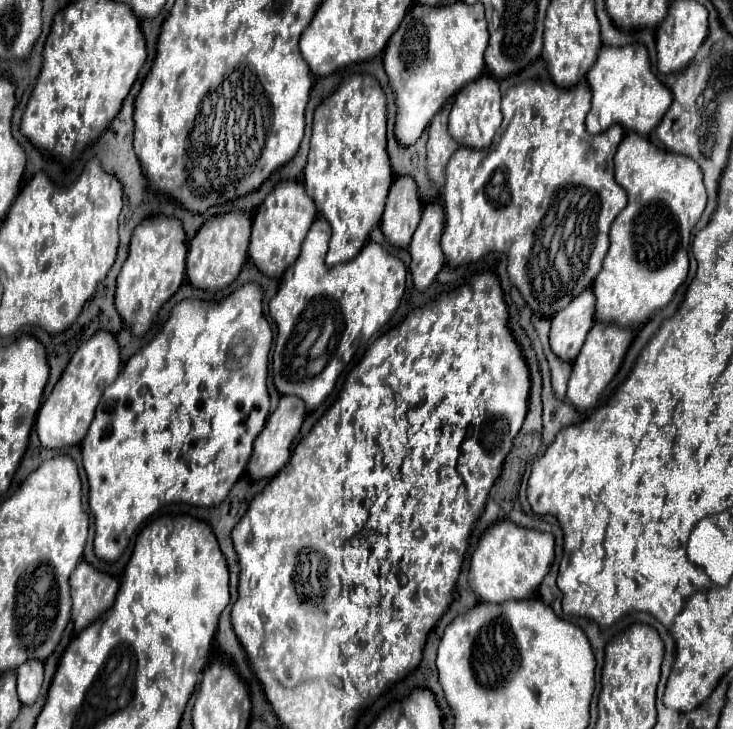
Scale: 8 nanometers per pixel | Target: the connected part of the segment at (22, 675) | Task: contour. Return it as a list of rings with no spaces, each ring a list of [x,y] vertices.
[[[38,660],[24,662],[18,670],[18,696],[22,704],[34,704],[38,700],[42,680],[44,680],[44,666]]]

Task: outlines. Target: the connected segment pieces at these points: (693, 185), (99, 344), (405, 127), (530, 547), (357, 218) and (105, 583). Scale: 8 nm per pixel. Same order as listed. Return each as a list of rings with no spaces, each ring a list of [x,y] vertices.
[[[634,132],[626,134],[618,146],[618,152],[614,156],[614,176],[616,182],[628,192],[628,204],[610,228],[610,248],[600,274],[592,284],[592,292],[596,296],[594,318],[606,324],[612,322],[624,328],[636,328],[648,322],[654,312],[666,308],[674,298],[678,286],[686,280],[690,234],[706,208],[708,194],[702,182],[702,172],[692,158],[660,150],[646,136]]]
[[[98,330],[90,340],[86,340],[70,358],[64,374],[56,382],[52,394],[42,404],[36,430],[44,448],[64,448],[80,444],[86,436],[90,422],[94,418],[94,410],[102,398],[102,392],[120,372],[120,348],[116,338],[110,332]]]
[[[456,2],[448,6],[422,6],[414,4],[406,18],[402,20],[400,28],[392,34],[386,50],[384,50],[384,70],[388,74],[388,82],[394,90],[396,98],[396,122],[394,122],[394,136],[400,146],[414,144],[430,120],[438,114],[438,110],[454,96],[462,86],[474,82],[484,72],[484,50],[488,46],[488,30],[484,20],[484,6],[482,4],[466,4]]]
[[[500,520],[486,530],[470,558],[470,586],[486,604],[504,604],[508,600],[534,598],[540,582],[554,560],[554,536],[548,532],[516,526],[510,520]]]
[[[356,74],[352,80],[342,82],[338,90],[318,106],[314,114],[308,164],[304,168],[304,188],[314,200],[318,214],[324,216],[332,228],[326,266],[332,268],[340,262],[352,260],[368,242],[370,230],[380,222],[392,180],[394,174],[386,152],[386,96],[372,76]]]
[[[80,562],[72,572],[70,588],[74,630],[82,632],[86,626],[96,622],[110,610],[118,592],[118,580],[110,574],[94,570],[86,562]]]

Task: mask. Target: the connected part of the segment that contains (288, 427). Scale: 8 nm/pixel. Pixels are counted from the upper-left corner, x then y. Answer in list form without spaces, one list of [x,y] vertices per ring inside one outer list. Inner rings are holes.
[[[294,396],[280,398],[278,408],[268,416],[264,430],[260,432],[260,436],[254,442],[254,452],[252,452],[250,462],[248,462],[248,476],[252,480],[272,478],[284,468],[284,464],[290,458],[290,446],[292,446],[296,434],[300,432],[302,422],[304,422],[304,414],[306,414],[306,408],[304,408],[304,402],[300,398],[294,398]]]

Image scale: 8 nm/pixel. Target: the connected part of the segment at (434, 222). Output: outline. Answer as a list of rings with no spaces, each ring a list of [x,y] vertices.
[[[432,202],[424,206],[422,220],[414,232],[412,244],[410,244],[410,270],[414,288],[418,292],[424,292],[436,278],[436,274],[444,266],[444,254],[440,250],[440,238],[444,230],[444,210],[438,202]]]

